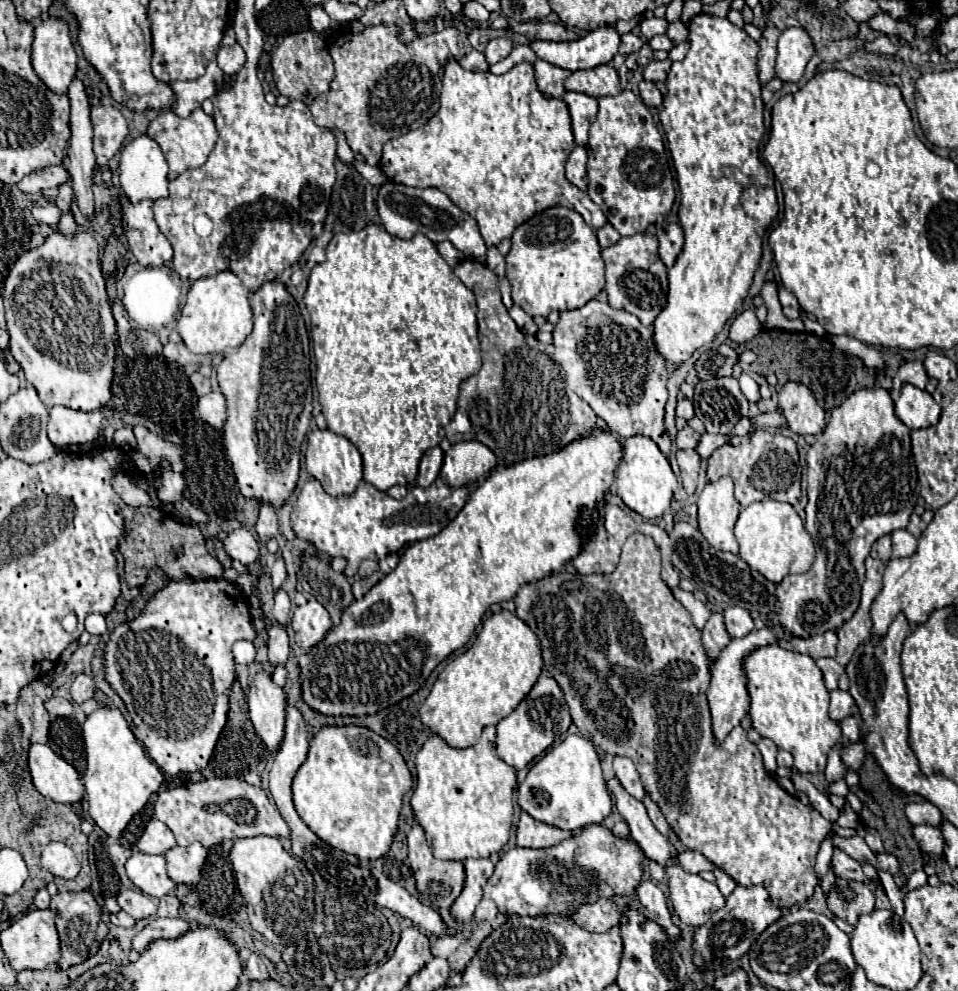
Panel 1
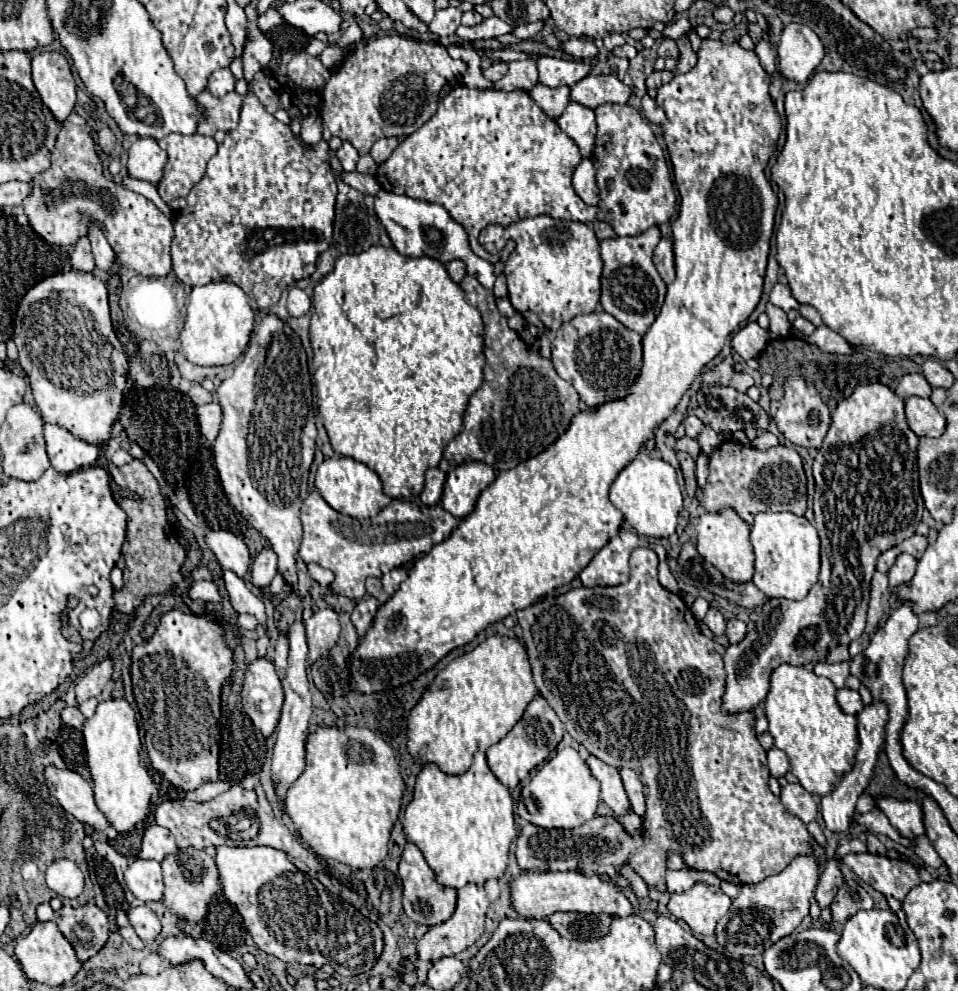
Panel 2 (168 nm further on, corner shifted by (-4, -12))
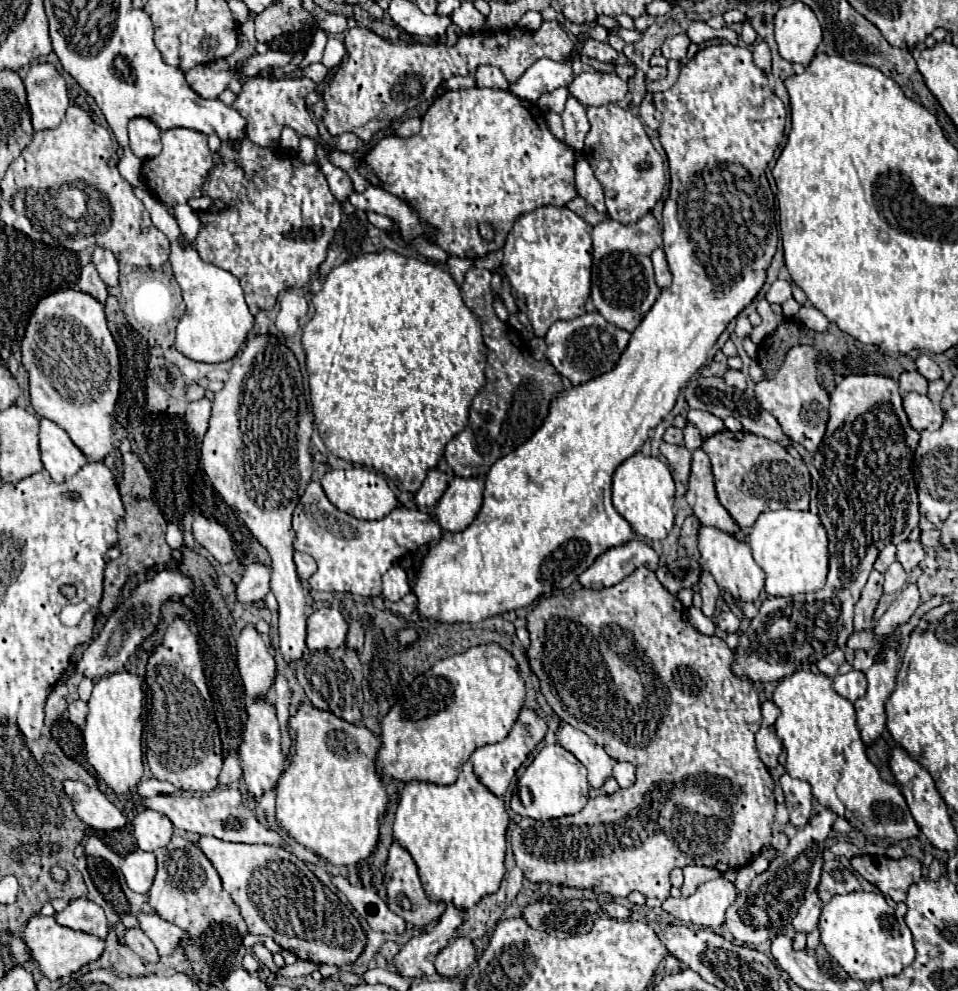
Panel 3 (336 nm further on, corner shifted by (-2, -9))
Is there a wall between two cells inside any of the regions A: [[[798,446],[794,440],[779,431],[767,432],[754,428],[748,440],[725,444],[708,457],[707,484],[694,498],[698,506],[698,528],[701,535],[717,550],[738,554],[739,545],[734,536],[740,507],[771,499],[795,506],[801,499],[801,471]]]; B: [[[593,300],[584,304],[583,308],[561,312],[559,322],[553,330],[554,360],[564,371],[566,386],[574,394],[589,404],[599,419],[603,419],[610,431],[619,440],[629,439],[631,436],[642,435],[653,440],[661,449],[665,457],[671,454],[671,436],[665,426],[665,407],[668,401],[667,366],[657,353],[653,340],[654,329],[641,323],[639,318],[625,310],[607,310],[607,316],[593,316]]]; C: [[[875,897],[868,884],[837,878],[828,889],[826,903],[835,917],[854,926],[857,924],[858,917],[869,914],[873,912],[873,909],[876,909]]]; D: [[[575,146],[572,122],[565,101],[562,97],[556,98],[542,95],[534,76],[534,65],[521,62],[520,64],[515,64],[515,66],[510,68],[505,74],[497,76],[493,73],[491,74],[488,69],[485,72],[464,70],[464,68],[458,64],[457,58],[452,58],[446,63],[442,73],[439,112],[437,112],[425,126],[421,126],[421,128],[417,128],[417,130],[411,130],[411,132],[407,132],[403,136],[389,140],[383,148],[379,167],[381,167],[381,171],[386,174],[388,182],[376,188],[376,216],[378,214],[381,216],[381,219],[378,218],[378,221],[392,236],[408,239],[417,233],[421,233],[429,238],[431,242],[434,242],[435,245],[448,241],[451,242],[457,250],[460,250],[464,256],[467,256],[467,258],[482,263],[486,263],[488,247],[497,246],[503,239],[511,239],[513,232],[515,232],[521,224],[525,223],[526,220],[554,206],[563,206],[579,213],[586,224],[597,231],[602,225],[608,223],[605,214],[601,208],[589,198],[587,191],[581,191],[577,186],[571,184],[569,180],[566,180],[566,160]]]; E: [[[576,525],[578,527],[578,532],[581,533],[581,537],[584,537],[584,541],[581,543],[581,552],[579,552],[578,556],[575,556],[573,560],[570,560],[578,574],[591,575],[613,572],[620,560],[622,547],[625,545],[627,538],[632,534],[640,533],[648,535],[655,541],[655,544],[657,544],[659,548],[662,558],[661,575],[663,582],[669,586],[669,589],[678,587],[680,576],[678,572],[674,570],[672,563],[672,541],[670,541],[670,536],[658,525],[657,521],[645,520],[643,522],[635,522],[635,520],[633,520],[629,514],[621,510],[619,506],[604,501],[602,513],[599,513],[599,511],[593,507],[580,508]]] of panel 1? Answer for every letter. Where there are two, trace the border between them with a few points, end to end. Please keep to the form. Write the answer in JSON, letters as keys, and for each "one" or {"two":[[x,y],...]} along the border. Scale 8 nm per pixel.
{"A":{"two":[[708,481],[720,475],[727,475],[733,482],[733,495],[741,506]]},"B":"one","C":"one","D":{"two":[[388,181],[417,187],[437,187],[474,219],[482,240],[488,246]]},"E":"one"}

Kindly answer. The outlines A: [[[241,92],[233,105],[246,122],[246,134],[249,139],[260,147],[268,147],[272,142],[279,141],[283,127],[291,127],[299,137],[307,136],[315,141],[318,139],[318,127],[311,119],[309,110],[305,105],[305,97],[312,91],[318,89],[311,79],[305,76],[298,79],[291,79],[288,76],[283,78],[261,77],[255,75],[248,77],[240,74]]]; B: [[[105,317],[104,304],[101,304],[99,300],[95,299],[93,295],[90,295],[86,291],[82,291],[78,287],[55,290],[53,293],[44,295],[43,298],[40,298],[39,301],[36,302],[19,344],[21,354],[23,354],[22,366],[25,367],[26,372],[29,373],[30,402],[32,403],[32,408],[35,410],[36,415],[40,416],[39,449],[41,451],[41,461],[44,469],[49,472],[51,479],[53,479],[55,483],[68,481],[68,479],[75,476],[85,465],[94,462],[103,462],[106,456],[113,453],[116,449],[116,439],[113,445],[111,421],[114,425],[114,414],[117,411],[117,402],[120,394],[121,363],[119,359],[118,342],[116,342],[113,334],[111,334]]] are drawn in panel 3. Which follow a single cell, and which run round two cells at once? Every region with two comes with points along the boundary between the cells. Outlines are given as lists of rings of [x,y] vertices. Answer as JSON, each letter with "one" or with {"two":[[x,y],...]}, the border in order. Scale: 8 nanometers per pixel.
{"A":"one","B":{"two":[[40,418],[46,417],[58,424],[91,462]]}}

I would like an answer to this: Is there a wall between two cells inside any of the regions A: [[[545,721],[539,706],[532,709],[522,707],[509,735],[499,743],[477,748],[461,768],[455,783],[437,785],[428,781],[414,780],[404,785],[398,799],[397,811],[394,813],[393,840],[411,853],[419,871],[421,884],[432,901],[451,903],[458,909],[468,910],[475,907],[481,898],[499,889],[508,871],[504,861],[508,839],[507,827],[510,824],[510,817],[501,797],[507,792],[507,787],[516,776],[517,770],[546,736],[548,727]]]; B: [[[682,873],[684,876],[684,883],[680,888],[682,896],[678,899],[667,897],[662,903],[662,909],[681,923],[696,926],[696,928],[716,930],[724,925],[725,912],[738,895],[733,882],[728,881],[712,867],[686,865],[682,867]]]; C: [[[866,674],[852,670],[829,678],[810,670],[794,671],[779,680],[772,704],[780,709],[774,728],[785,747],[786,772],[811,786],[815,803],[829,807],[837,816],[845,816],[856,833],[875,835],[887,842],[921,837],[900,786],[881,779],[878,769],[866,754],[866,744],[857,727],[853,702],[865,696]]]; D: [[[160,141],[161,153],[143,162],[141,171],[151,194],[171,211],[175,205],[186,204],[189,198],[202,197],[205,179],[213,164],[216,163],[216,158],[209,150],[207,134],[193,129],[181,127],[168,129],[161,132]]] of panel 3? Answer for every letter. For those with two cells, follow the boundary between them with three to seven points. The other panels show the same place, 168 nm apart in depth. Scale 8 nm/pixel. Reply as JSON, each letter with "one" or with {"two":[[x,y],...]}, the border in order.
{"A":{"two":[[469,761],[476,776],[500,798]]},"B":{"two":[[721,876],[719,875],[703,882],[689,896],[681,896]]},"C":{"two":[[832,678],[831,686],[852,703]]},"D":"one"}

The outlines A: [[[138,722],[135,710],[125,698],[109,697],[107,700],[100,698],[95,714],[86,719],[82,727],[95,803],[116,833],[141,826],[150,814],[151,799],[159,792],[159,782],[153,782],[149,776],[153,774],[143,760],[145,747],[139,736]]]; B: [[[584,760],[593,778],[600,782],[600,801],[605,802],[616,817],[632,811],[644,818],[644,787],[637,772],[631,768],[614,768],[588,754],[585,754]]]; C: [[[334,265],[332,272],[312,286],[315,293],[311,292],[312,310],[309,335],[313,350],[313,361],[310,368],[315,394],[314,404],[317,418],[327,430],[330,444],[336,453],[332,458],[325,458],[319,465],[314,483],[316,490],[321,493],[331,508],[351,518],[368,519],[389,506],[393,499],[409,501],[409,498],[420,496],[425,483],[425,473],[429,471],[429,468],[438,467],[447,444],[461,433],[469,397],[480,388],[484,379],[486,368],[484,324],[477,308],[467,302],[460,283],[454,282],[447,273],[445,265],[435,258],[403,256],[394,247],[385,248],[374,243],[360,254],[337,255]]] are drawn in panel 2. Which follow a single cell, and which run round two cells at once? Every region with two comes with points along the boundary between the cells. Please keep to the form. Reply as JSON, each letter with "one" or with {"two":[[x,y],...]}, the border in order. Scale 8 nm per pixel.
{"A":"one","B":{"two":[[620,769],[620,779],[632,810]]},"C":{"two":[[336,455],[345,455],[365,463],[377,474],[381,481],[383,492],[393,498]]}}

